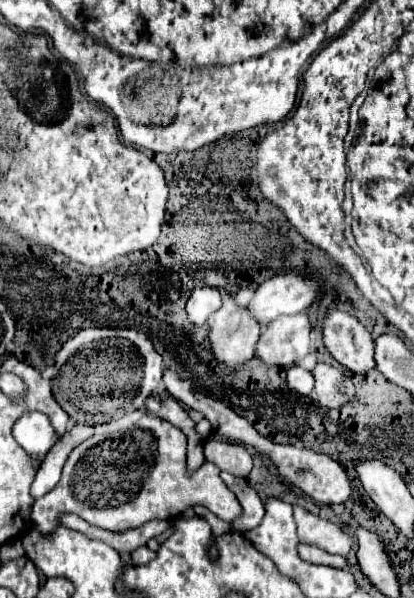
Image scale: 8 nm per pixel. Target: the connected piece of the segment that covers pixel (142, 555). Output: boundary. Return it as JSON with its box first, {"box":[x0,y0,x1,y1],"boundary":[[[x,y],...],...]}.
{"box":[130,546,156,564],"boundary":[[[140,546],[140,548],[132,550],[130,556],[132,556],[132,564],[148,564],[150,560],[156,558],[156,552],[152,552],[148,546]]]}

